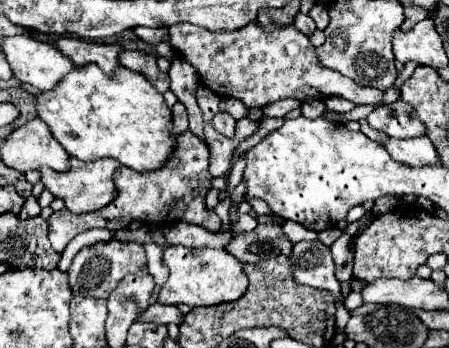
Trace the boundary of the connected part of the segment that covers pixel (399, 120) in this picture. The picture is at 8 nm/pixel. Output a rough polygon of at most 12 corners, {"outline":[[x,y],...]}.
{"outline":[[401,98],[379,106],[367,122],[393,138],[425,134],[413,106]]}

